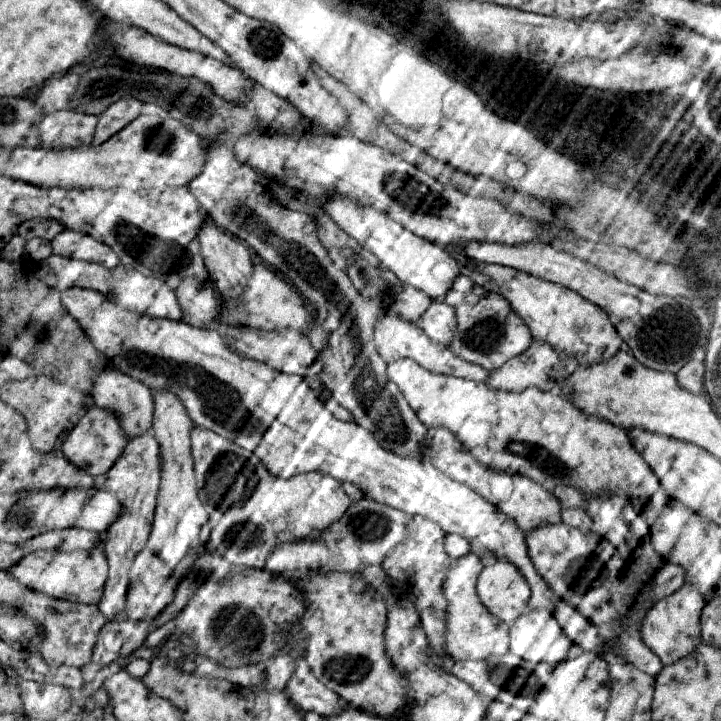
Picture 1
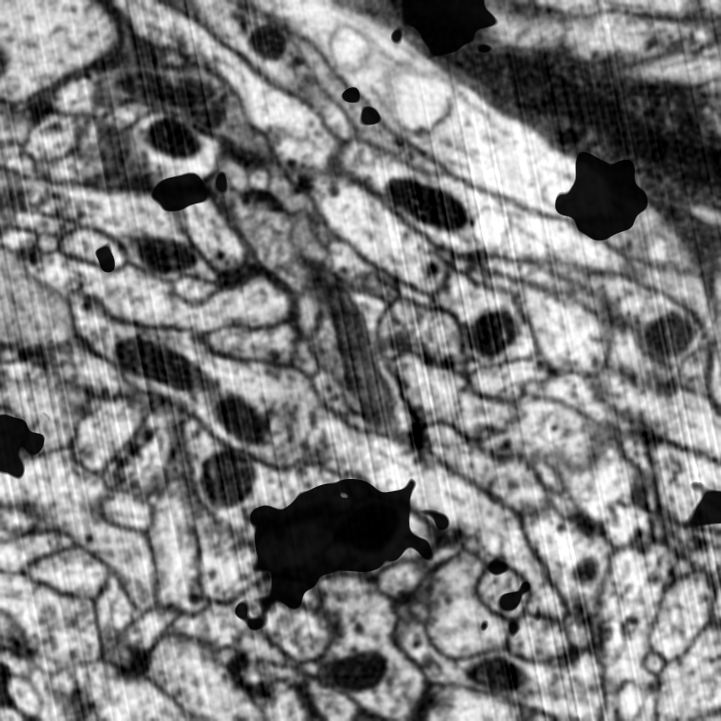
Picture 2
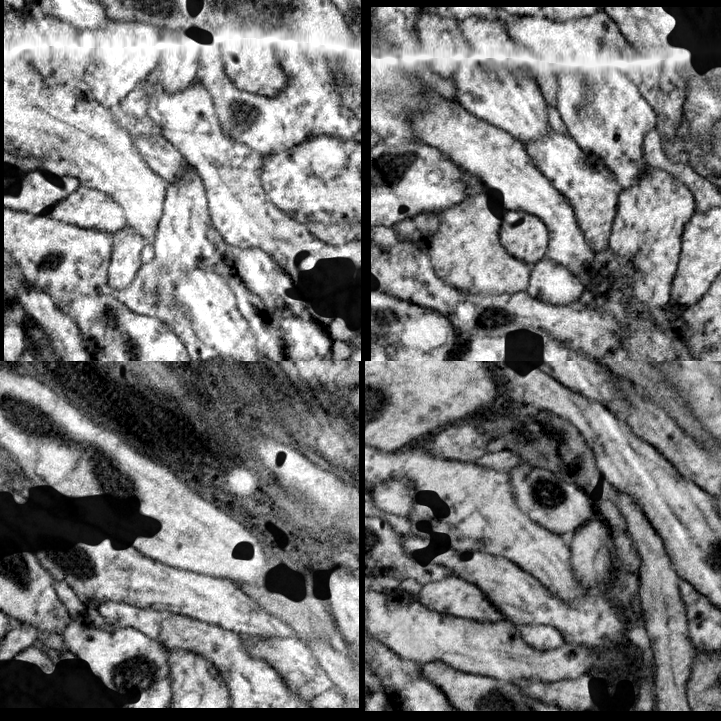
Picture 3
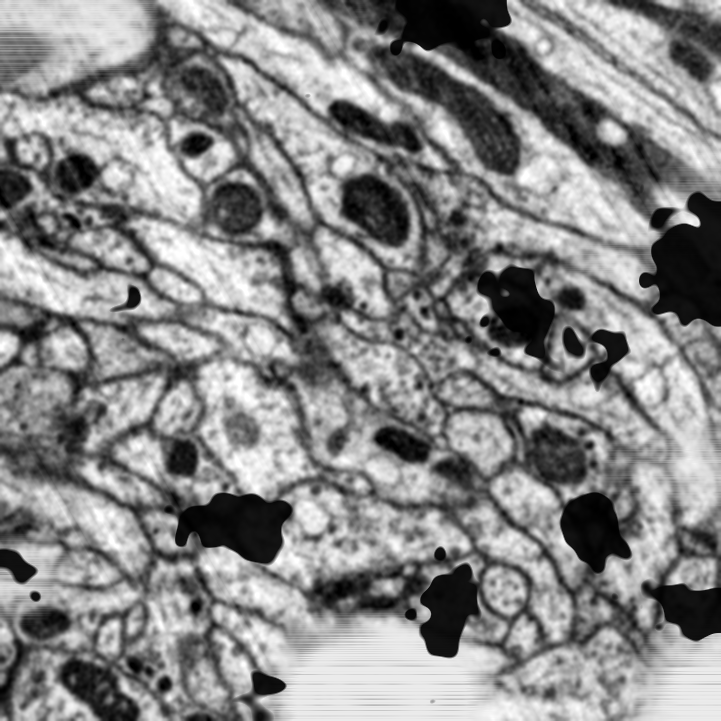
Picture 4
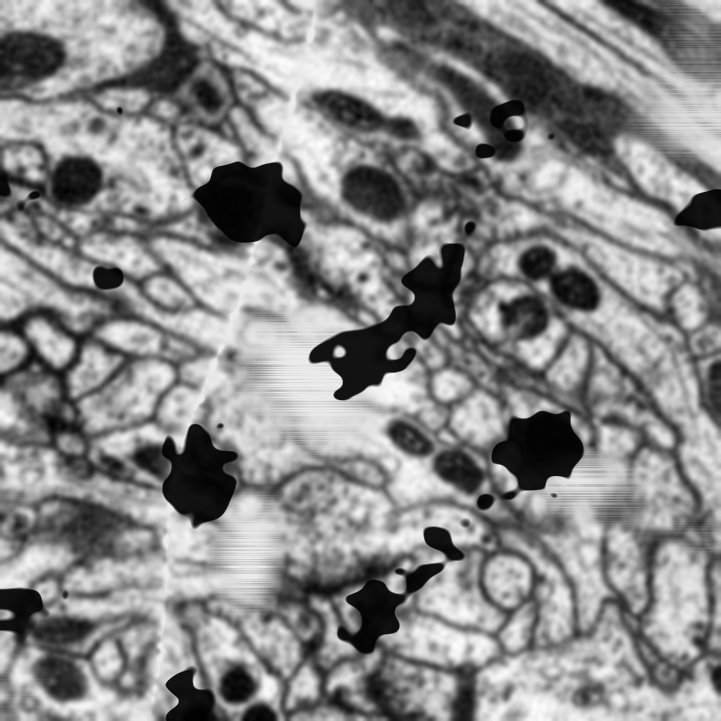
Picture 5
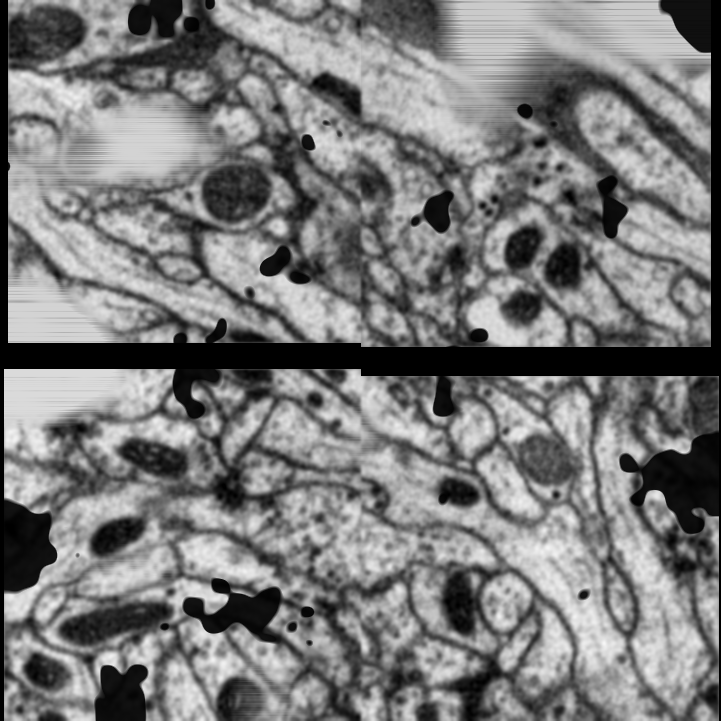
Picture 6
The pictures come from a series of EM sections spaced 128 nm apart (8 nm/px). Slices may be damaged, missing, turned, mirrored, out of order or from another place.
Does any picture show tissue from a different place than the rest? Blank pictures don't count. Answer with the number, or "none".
none

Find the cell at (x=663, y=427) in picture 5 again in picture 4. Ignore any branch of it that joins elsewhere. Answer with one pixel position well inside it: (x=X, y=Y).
(x=595, y=395)

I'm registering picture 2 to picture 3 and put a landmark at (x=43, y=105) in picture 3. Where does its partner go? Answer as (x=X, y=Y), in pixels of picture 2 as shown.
(x=31, y=466)

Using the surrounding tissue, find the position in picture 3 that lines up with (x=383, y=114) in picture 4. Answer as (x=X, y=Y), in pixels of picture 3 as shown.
(x=12, y=461)

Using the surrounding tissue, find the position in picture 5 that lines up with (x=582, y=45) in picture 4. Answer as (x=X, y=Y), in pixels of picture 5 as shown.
(x=584, y=38)

